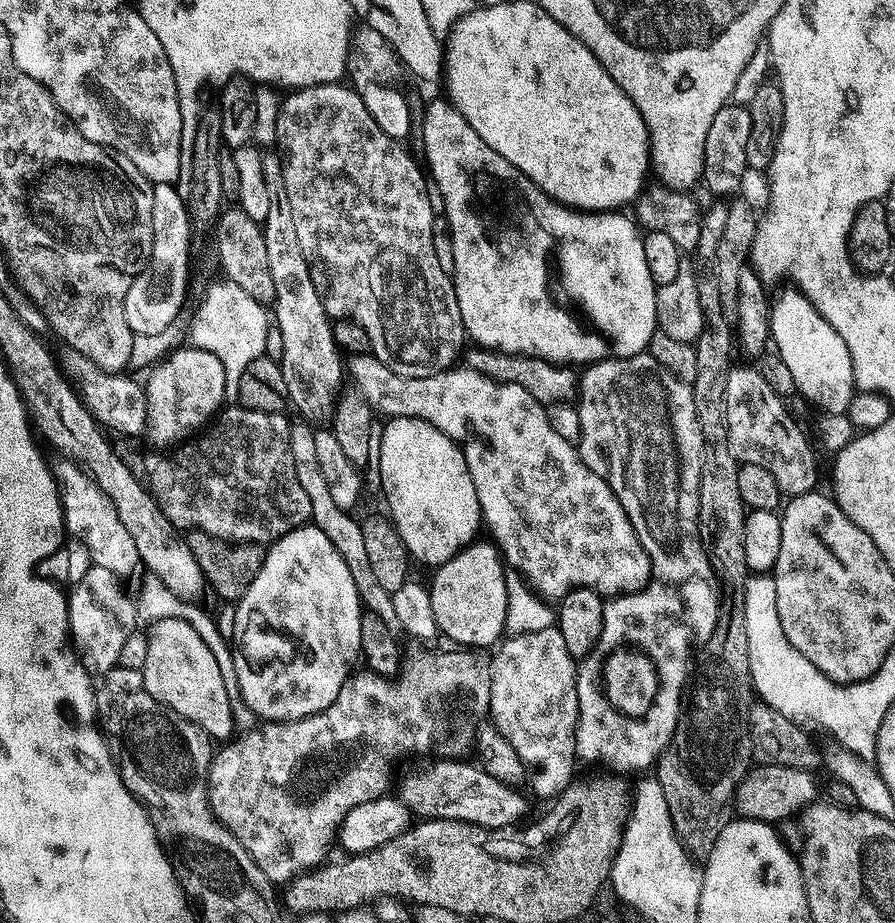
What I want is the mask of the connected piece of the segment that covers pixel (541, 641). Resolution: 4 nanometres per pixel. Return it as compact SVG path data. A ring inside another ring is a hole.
M556 626L521 636L509 635L495 652L496 657L490 660L487 707L487 711L492 712L491 723L504 735L506 742L518 750L518 758L522 758L526 769L527 783L532 783L538 795L555 798L573 783L572 767L578 762L577 661L570 650L566 650L566 641Z

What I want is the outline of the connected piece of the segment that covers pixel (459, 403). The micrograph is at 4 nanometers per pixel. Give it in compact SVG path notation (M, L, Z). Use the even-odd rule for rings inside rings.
M365 354L365 356L353 358L352 368L350 364L350 376L356 379L356 384L360 387L361 394L378 411L385 412L385 417L405 416L406 418L425 420L430 422L430 426L442 430L442 434L446 434L452 440L462 442L464 457L470 470L470 478L474 478L474 486L478 490L478 502L480 503L480 514L483 523L486 525L486 528L492 531L492 536L496 539L497 546L501 548L499 551L502 553L503 559L513 569L519 571L528 584L541 597L556 602L559 601L561 596L566 595L571 588L592 588L595 592L599 592L601 597L607 598L619 594L637 592L639 588L647 587L648 581L653 579L654 576L652 564L649 563L648 556L644 553L644 547L641 546L636 532L632 529L632 524L629 522L624 508L612 492L612 487L608 485L608 481L603 480L598 474L594 474L594 470L590 470L580 461L577 445L573 441L561 438L555 430L550 430L550 420L545 405L539 404L535 395L529 389L527 392L520 384L499 384L498 381L491 380L490 377L483 376L482 373L475 372L472 368L460 367L453 366L447 372L439 372L426 378L410 378L409 376L394 374L394 370L390 370L378 357Z

